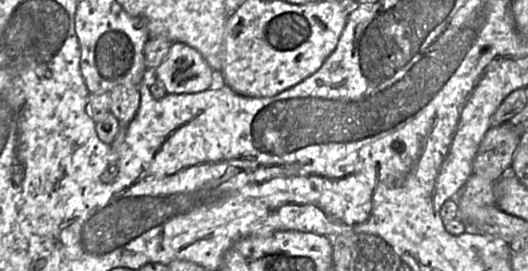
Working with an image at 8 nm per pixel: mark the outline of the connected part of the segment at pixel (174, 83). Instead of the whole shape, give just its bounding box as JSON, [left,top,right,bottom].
[150,43,215,94]

